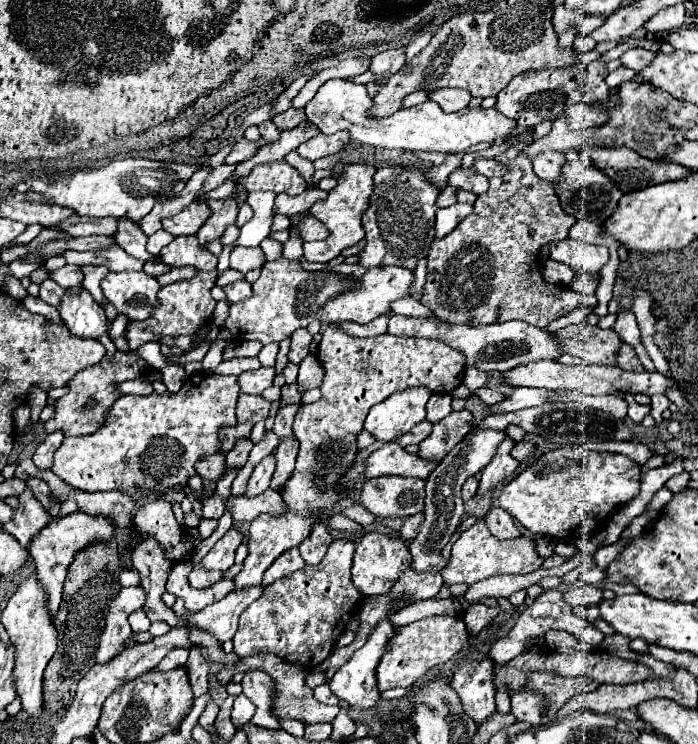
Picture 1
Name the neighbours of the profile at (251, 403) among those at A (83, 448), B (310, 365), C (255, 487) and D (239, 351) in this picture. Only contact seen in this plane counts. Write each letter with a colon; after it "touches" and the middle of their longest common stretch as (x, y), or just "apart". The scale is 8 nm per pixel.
A: touches (235, 408)
B: apart
C: apart
D: apart

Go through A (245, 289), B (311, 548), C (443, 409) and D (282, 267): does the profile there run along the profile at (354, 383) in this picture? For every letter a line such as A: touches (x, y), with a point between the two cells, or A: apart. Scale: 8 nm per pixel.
A: apart
B: touches (309, 533)
C: touches (440, 393)
D: touches (330, 323)

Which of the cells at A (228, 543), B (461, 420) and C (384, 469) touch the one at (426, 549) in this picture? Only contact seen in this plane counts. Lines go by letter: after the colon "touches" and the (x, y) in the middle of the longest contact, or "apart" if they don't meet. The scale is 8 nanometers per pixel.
A: apart
B: touches (456, 443)
C: touches (431, 472)

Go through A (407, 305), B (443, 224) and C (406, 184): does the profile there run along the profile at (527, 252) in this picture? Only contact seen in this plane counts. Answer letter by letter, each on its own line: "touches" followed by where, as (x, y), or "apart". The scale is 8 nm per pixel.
A: touches (426, 307)
B: touches (457, 224)
C: touches (429, 247)

